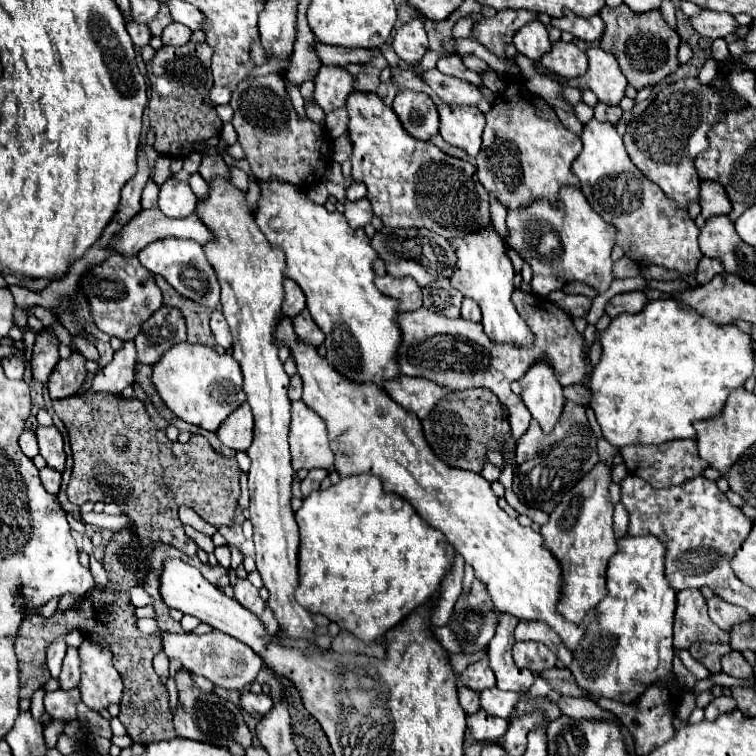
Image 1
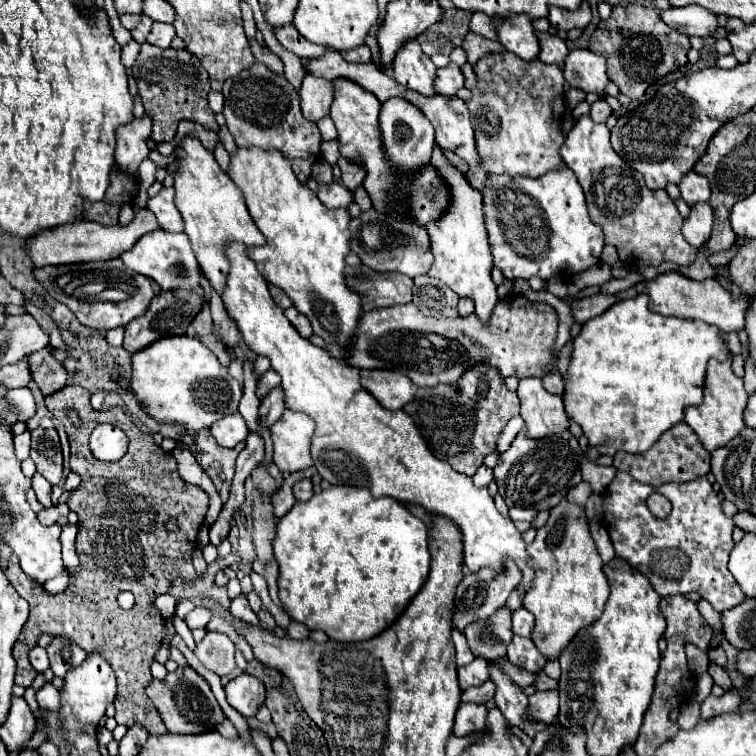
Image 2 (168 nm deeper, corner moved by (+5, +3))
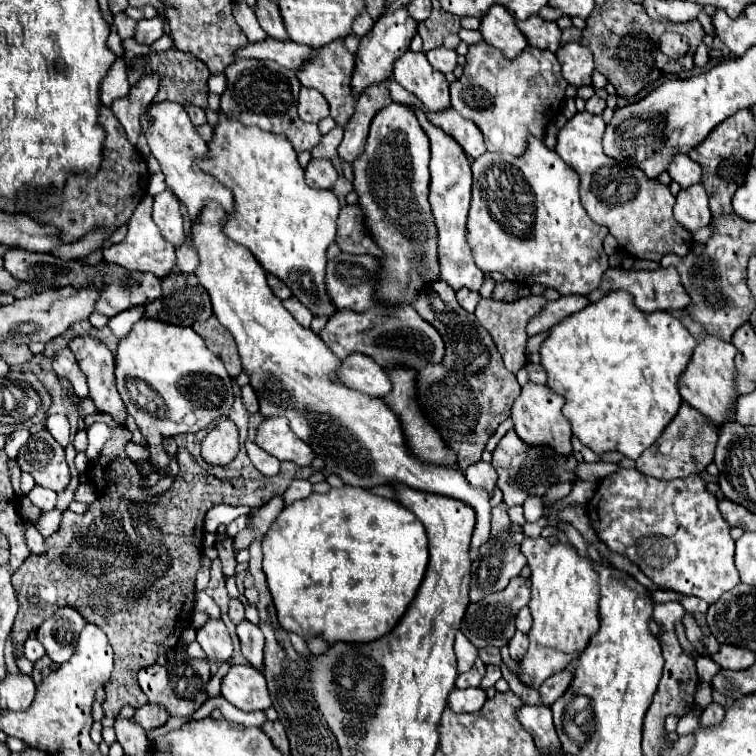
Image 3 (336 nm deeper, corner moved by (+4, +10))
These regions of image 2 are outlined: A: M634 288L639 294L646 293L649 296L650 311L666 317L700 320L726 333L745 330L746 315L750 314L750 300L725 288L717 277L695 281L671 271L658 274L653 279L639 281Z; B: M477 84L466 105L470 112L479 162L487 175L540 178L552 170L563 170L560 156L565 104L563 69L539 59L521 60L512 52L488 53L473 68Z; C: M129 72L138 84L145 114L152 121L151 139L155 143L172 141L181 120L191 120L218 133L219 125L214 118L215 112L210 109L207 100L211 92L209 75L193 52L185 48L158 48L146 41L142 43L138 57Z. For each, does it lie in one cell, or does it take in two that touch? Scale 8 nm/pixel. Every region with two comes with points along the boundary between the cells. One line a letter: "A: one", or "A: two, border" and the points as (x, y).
A: one
B: one
C: one

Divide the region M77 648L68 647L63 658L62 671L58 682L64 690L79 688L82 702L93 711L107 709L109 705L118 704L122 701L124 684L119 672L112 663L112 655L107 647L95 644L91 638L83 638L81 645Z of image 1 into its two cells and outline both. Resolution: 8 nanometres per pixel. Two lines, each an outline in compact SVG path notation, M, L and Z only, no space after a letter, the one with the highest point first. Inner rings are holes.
M83 638L78 647L80 656L80 683L79 692L82 702L93 711L107 709L109 705L122 701L124 684L119 672L112 663L112 655L107 647L95 644L91 638Z
M72 646L67 648L58 682L64 690L78 688L80 683L80 656L77 655L77 648Z

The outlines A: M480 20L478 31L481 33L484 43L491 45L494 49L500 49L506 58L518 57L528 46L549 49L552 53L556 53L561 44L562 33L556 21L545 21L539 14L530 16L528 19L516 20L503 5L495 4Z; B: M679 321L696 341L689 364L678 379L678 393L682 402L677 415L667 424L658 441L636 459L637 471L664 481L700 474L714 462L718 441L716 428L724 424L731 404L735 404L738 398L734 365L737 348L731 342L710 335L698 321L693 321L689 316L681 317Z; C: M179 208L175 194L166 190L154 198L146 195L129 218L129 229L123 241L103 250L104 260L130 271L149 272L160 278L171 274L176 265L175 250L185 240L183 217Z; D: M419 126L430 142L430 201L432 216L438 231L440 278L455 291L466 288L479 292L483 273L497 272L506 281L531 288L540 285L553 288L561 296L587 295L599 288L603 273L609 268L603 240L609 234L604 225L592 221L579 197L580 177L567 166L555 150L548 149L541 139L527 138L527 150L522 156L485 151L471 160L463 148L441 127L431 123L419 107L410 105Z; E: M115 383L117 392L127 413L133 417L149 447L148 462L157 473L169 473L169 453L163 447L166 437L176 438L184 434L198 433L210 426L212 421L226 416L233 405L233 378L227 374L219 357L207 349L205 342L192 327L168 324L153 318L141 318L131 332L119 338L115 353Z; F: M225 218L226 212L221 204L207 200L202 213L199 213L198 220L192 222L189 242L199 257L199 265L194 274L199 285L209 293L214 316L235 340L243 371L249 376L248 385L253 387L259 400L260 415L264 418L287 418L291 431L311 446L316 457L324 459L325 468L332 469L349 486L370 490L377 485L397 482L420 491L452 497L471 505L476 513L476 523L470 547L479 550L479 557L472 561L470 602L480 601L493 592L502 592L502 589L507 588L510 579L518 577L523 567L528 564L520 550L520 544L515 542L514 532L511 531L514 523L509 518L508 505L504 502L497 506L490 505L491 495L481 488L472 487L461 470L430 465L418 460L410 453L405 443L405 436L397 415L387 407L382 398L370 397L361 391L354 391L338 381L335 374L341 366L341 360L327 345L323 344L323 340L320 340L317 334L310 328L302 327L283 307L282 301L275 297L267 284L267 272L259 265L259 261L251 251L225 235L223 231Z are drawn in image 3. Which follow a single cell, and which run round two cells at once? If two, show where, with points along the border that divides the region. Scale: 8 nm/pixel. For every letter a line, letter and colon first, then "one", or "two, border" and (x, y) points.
A: two, border (516, 20), (515, 26), (526, 39), (528, 45)
B: two, border (682, 400), (696, 408), (716, 427)
C: two, border (153, 198), (151, 218), (159, 232), (176, 247)
D: two, border (471, 160), (471, 195), (466, 216), (465, 239), (469, 246), (472, 260), (483, 272)
E: one
F: two, border (492, 506), (489, 521), (490, 535), (479, 549)

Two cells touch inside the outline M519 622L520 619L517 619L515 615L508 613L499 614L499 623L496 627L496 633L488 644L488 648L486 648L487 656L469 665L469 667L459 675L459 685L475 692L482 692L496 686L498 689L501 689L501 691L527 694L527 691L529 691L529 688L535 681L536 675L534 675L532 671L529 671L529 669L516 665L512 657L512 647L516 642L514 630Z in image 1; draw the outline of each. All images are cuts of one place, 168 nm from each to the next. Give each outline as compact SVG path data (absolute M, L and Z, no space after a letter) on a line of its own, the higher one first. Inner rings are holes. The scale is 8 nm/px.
M499 614L496 633L486 650L490 667L495 674L496 687L501 691L527 694L536 675L529 669L516 665L512 657L512 647L516 642L514 630L519 622L520 619L517 619L515 615Z
M488 656L469 665L469 667L459 675L459 685L475 692L482 692L495 687L495 674L493 674L493 670L490 667Z

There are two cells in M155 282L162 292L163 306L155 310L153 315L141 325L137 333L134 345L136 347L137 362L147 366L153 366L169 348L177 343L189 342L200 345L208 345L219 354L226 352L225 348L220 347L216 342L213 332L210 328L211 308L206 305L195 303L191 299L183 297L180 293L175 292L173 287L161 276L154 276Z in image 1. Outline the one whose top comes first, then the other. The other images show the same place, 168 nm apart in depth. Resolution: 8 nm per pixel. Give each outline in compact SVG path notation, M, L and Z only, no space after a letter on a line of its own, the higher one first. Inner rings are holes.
M154 276L154 278L159 290L162 292L163 303L168 307L175 307L183 312L186 321L186 342L208 345L217 353L224 354L226 352L225 348L219 346L213 332L211 332L211 308L195 303L195 301L191 301L191 299L187 299L180 293L175 292L163 277Z
M163 304L141 325L134 345L137 362L153 366L169 348L187 340L183 312Z

